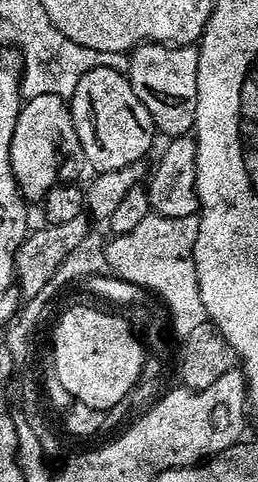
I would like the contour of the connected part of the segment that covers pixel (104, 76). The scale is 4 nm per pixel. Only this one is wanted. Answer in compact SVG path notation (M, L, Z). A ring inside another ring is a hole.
M107 68L88 70L88 74L76 82L76 90L69 96L68 103L87 165L94 167L95 173L115 172L147 159L156 129L152 114L144 102L136 98L127 73Z

